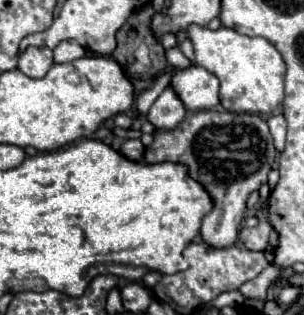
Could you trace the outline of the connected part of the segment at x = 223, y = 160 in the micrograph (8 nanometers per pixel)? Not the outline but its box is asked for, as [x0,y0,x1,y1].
[145,110,277,248]

